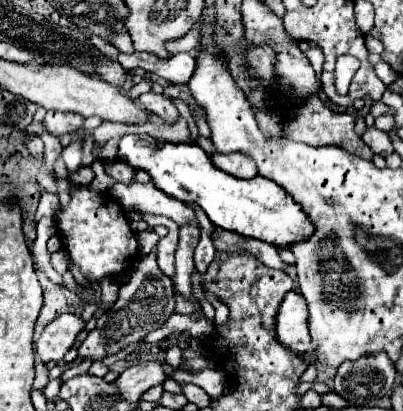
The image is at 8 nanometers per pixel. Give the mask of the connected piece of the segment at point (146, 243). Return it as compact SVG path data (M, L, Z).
M149 228L149 230L145 230L145 232L139 232L137 236L139 236L139 248L143 250L141 256L143 256L143 254L149 254L149 250L159 242L159 234L157 234L153 228Z

